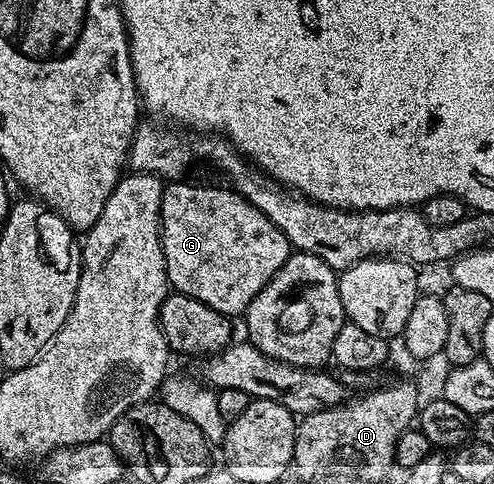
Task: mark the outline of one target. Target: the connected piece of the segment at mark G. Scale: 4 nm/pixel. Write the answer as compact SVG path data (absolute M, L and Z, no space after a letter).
M169 181L164 187L163 196L160 198L160 239L162 240L164 259L166 260L169 287L177 294L185 294L194 300L202 300L202 304L214 308L214 312L219 314L227 314L229 316L235 316L235 314L243 315L247 311L248 305L254 300L254 296L258 296L258 292L262 292L262 288L266 288L266 284L279 272L282 264L286 264L290 253L286 236L253 202L236 193L235 189L227 188L228 190L223 190L220 186L195 186L192 182L180 181Z

